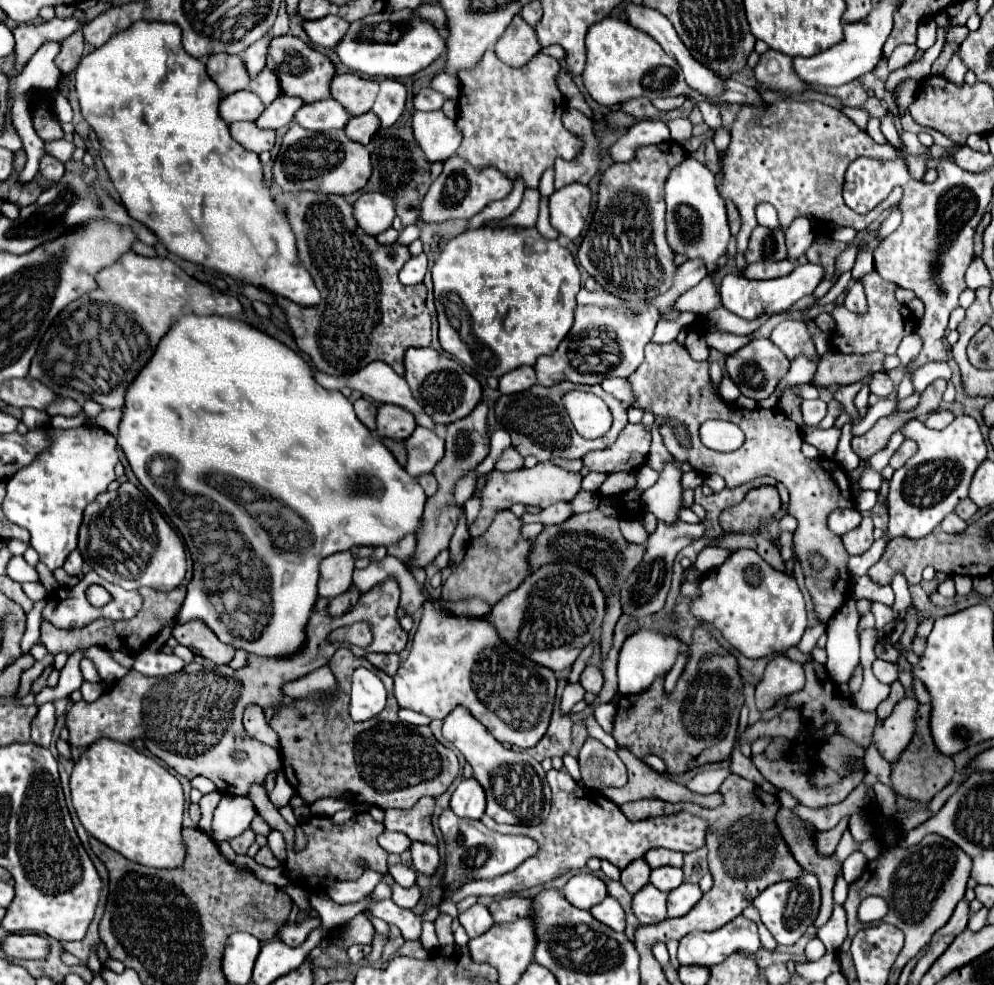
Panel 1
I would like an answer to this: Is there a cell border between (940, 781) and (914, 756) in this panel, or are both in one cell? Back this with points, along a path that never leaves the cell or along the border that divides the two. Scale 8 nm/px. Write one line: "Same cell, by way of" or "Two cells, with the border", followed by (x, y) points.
Same cell, by way of (929, 766)

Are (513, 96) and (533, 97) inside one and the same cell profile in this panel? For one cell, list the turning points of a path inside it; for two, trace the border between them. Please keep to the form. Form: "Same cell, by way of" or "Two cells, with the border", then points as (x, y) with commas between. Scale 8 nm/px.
Same cell, by way of (523, 101)

